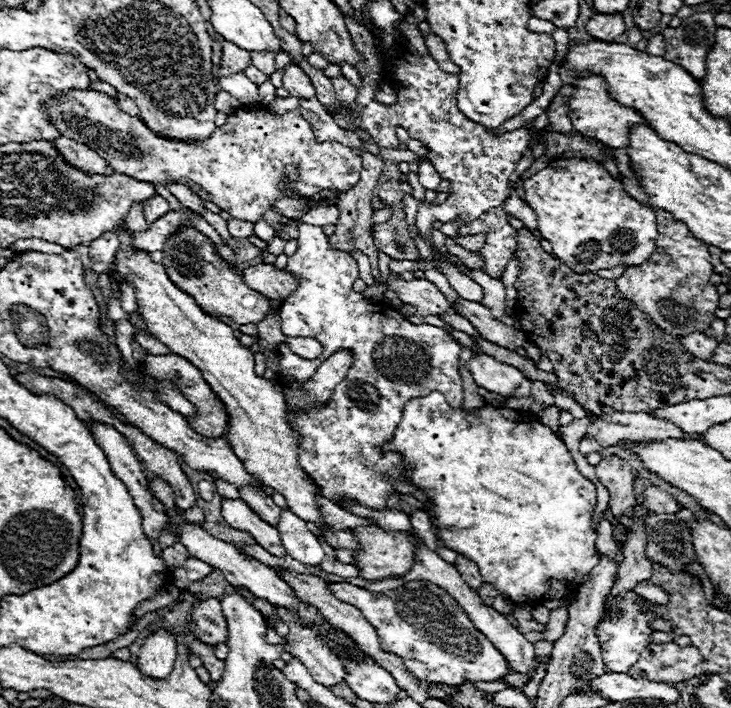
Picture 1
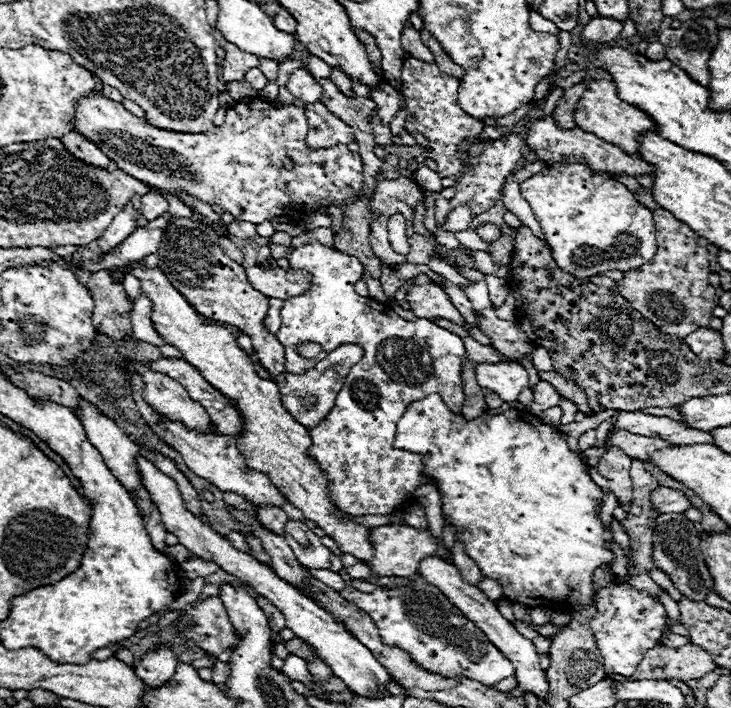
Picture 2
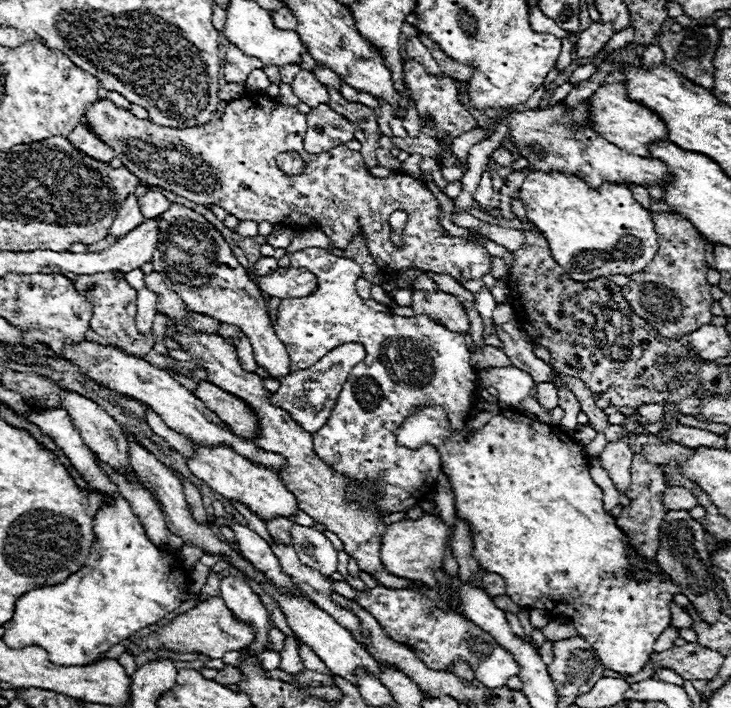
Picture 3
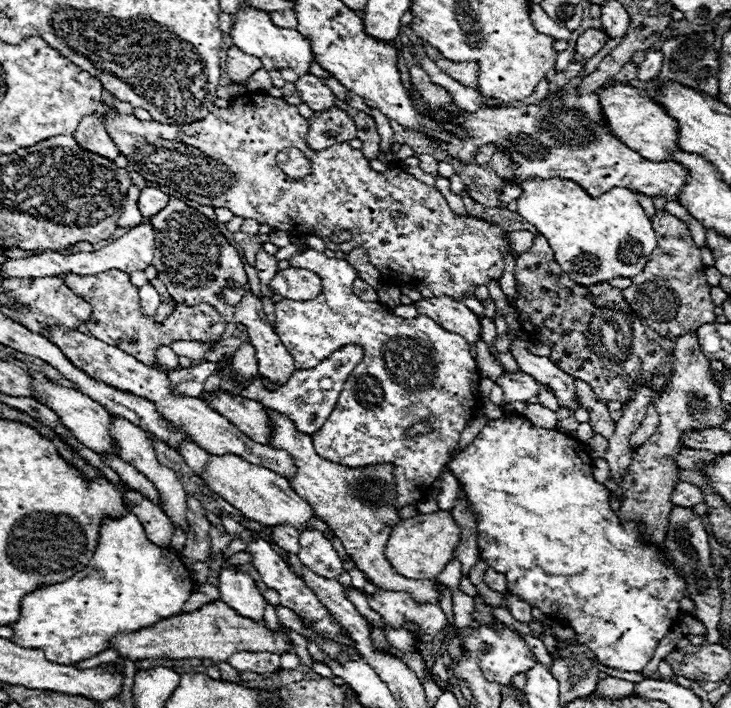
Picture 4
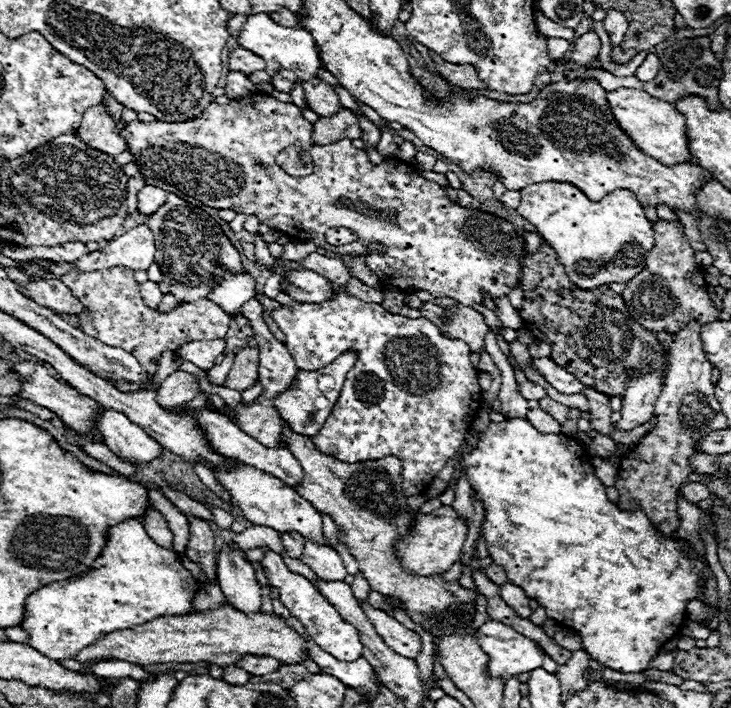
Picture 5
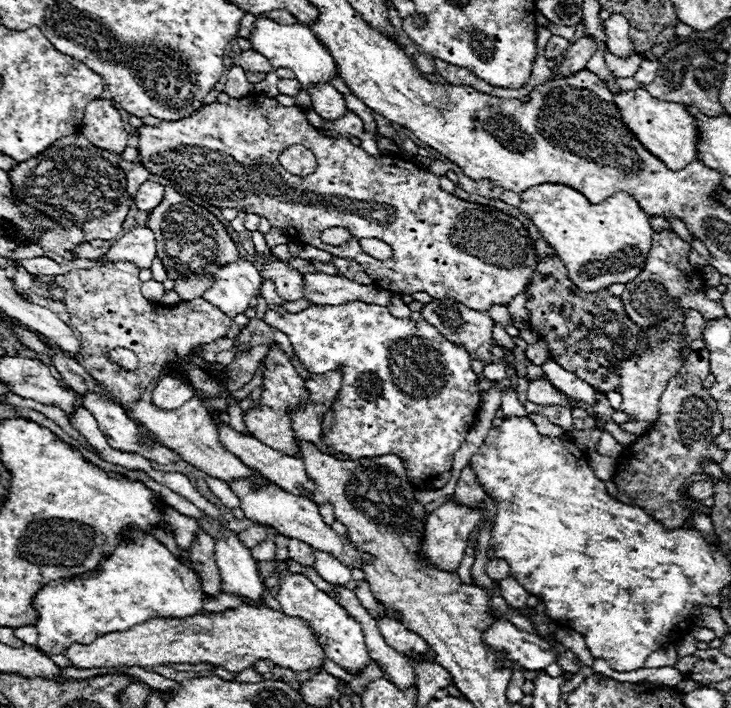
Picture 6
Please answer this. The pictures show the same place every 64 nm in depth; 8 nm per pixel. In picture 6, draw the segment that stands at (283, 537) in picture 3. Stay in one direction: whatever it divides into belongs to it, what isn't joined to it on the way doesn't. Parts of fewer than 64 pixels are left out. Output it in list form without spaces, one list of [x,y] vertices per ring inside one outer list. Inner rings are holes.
[[[290,538],[290,540],[288,540],[288,552],[290,552],[290,558],[296,560],[298,564],[314,568],[314,562],[316,562],[316,560],[314,560],[314,556],[312,556],[312,548],[306,546],[304,542],[300,542],[300,540],[296,540],[296,538]]]

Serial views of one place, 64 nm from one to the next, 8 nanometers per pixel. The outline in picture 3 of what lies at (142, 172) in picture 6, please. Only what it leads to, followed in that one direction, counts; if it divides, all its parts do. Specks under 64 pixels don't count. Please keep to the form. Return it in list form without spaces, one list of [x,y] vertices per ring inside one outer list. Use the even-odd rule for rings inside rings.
[[[132,194],[128,196],[128,200],[124,200],[122,204],[122,210],[118,212],[118,216],[114,218],[114,224],[110,228],[110,236],[124,236],[128,234],[132,228],[140,226],[146,218],[142,216],[140,208],[138,208],[138,198]]]

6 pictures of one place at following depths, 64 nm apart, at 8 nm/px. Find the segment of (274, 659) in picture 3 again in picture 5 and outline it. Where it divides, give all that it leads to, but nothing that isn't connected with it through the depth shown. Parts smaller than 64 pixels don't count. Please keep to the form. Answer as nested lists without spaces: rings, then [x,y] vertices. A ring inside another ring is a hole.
[[[244,656],[244,660],[240,662],[240,668],[248,670],[254,676],[264,676],[274,672],[280,666],[278,660],[274,658],[266,658],[266,656]]]

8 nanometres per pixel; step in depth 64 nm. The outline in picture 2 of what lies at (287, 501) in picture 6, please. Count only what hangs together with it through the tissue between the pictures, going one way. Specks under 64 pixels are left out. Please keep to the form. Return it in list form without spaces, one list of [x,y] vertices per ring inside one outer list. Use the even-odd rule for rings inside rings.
[[[160,416],[162,426],[154,428],[154,432],[168,442],[174,450],[178,450],[184,456],[186,466],[200,478],[206,478],[212,486],[216,486],[220,492],[234,492],[240,494],[246,502],[250,502],[252,506],[278,506],[282,508],[282,504],[286,502],[284,494],[270,482],[268,474],[264,472],[256,472],[252,468],[246,466],[244,456],[238,452],[236,448],[236,438],[232,436],[202,436],[198,432],[190,432],[180,424],[172,424],[166,422],[164,416]]]

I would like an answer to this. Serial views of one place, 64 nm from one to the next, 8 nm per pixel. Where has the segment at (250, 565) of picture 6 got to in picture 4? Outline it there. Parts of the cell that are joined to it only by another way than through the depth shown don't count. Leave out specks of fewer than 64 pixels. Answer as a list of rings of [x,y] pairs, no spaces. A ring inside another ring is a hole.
[[[222,566],[218,576],[218,588],[222,600],[234,608],[240,616],[260,620],[264,614],[264,596],[256,588],[252,576],[244,570]]]

